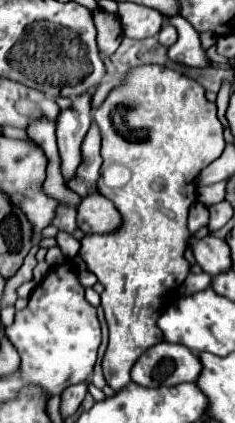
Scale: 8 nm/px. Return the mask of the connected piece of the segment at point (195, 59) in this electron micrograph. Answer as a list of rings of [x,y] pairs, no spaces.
[[[181,16],[169,18],[169,22],[179,32],[179,40],[169,48],[169,58],[175,60],[175,62],[183,62],[187,66],[197,66],[197,68],[211,66],[213,62],[207,56],[207,50],[203,48],[201,38],[195,32],[195,28],[187,20],[183,20]]]

